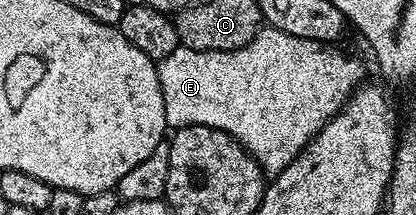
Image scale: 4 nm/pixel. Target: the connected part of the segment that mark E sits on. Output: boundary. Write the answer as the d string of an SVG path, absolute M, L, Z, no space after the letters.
M268 24L262 25L261 31L243 48L224 50L223 52L195 52L195 48L187 48L178 44L175 52L171 52L171 56L167 56L163 61L157 63L159 84L163 88L163 112L165 113L166 127L206 126L227 132L260 164L266 175L276 176L301 155L301 151L304 150L308 142L311 142L313 137L349 103L356 90L366 81L364 64L359 59L352 58L351 55L344 54L341 50L336 50L337 48L336 45L327 42L307 40L303 36L291 36L287 32Z

